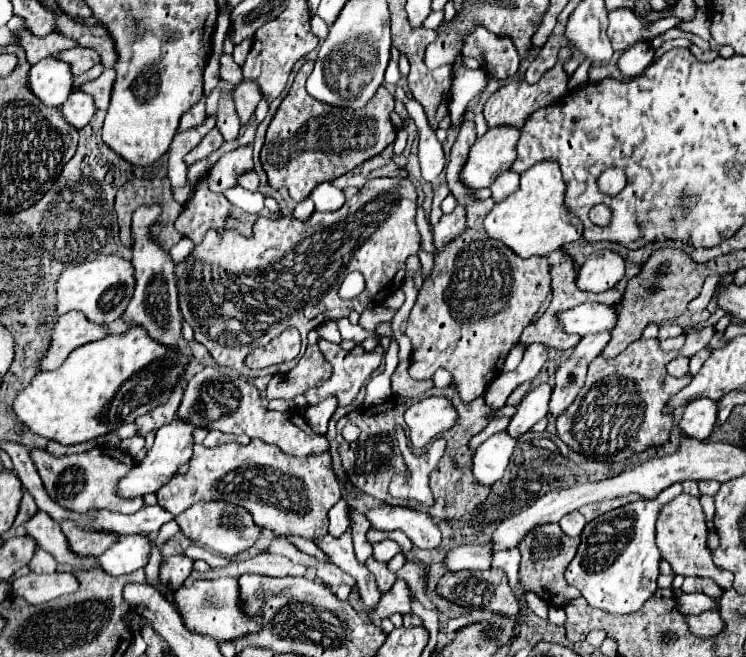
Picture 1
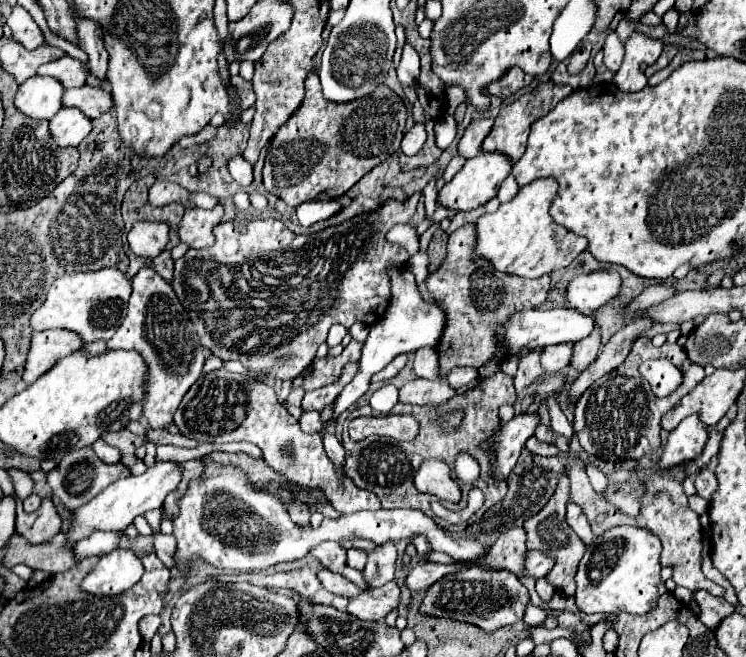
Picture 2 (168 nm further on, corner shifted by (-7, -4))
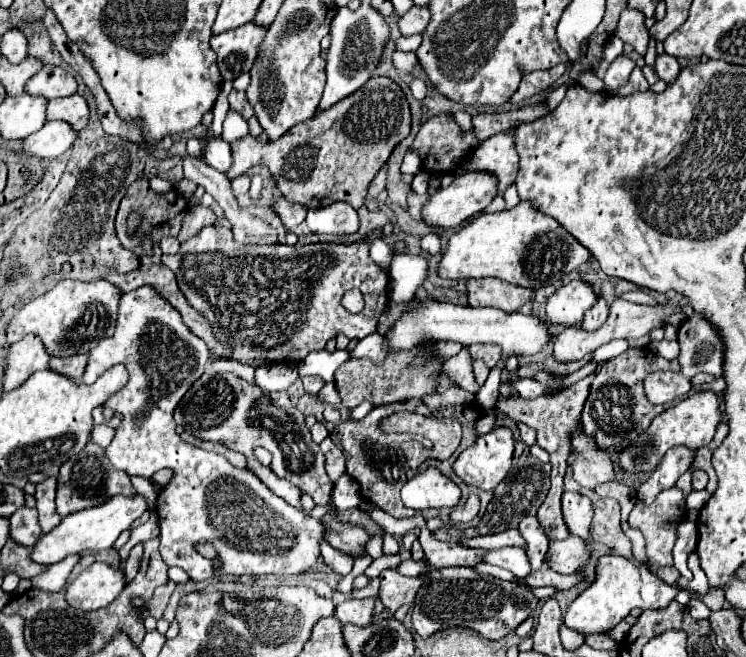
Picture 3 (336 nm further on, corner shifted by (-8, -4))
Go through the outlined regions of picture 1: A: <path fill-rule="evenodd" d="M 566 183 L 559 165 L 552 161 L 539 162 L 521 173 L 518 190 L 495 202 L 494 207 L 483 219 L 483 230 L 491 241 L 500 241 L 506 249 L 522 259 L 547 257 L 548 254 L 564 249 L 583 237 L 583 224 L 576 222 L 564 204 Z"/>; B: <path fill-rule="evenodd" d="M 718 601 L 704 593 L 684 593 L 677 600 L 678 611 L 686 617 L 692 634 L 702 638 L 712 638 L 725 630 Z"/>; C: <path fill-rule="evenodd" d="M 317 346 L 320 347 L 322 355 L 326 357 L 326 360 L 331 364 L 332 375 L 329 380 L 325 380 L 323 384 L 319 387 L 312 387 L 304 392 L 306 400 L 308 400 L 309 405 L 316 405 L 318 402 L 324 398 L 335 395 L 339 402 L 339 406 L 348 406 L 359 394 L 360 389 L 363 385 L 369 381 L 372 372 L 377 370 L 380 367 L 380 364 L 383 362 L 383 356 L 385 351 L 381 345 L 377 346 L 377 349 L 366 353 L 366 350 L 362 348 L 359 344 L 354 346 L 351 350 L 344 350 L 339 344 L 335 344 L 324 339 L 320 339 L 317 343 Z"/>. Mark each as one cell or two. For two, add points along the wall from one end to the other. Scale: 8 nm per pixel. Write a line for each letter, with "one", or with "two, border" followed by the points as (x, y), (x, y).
A: one
B: two, border (718, 609), (706, 609), (697, 615), (685, 616)
C: one

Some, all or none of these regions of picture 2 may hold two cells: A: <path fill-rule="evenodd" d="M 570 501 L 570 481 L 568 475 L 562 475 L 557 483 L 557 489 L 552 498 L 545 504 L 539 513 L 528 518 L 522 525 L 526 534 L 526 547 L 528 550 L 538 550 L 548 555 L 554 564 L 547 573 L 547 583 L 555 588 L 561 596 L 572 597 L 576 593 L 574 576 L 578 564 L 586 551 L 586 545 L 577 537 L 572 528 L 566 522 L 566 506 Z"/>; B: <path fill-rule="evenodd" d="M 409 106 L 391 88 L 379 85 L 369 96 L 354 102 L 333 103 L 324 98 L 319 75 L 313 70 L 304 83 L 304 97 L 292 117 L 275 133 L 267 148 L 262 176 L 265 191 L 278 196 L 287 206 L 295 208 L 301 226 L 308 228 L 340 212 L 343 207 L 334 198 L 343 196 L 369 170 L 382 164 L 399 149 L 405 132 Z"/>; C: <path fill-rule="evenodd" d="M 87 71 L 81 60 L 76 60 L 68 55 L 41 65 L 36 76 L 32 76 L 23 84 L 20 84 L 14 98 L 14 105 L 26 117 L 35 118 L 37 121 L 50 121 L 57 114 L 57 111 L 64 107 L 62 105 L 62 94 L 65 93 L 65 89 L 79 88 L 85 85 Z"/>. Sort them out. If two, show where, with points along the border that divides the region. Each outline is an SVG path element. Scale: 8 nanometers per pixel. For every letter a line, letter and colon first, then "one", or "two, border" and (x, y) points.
A: one
B: two, border (333, 199), (310, 200), (299, 204), (295, 208)
C: two, border (37, 75), (52, 76), (65, 88)

